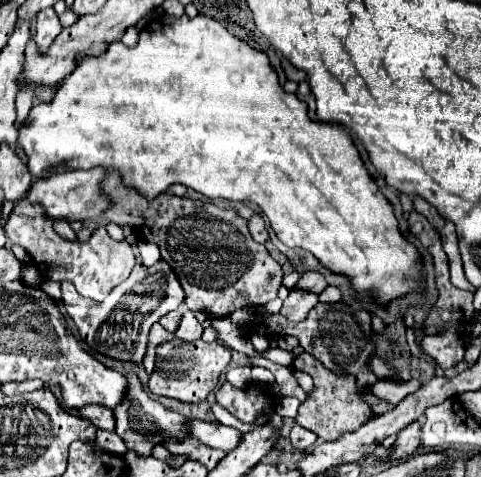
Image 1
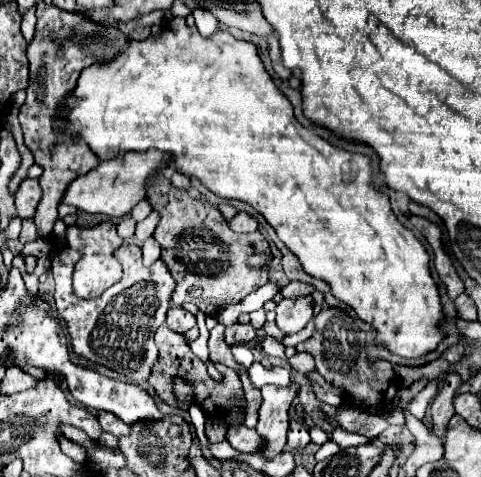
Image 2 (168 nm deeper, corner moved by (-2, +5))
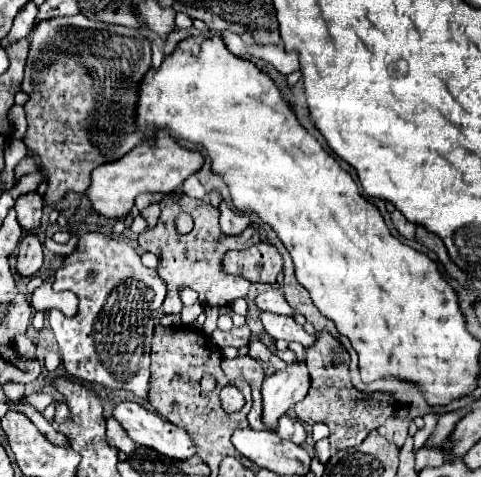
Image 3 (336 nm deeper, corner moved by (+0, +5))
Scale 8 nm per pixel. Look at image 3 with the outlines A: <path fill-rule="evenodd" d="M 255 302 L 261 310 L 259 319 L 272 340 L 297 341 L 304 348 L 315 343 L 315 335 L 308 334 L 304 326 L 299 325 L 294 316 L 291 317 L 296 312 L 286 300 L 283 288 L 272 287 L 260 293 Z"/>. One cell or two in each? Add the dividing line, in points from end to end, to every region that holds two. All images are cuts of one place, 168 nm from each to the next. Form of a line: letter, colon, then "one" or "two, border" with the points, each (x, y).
A: two, border (261, 310), (288, 313), (290, 315)

